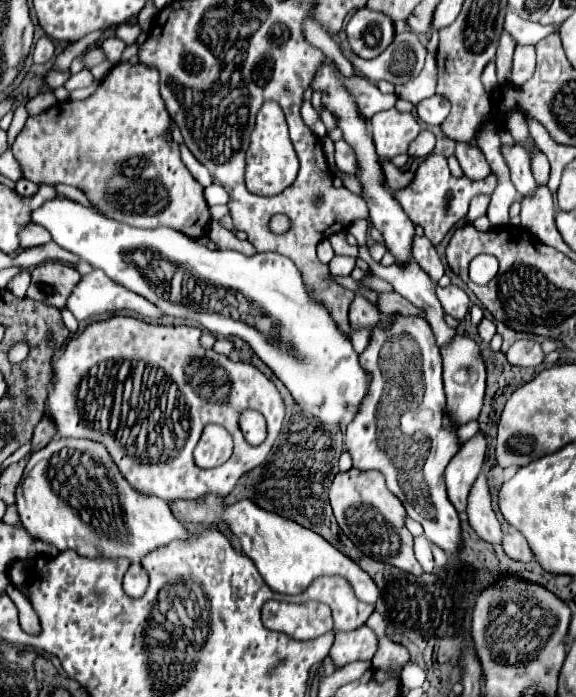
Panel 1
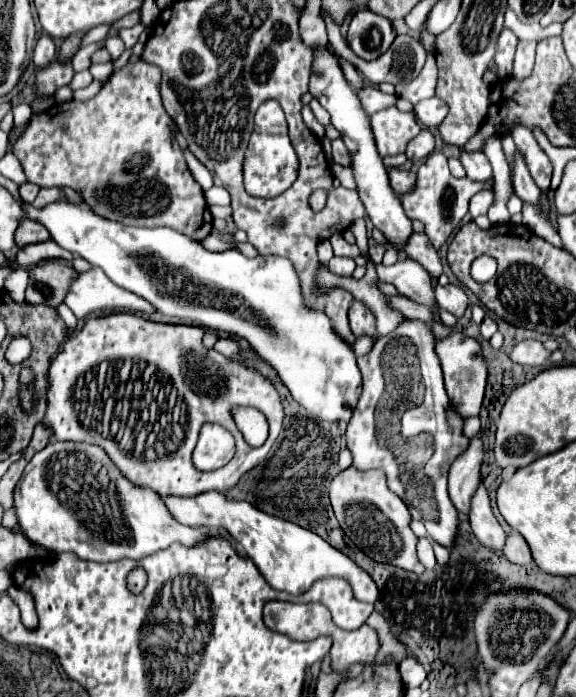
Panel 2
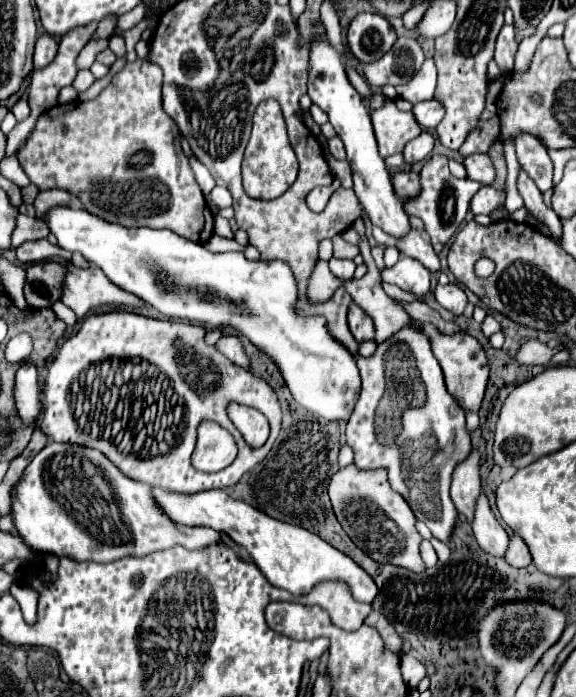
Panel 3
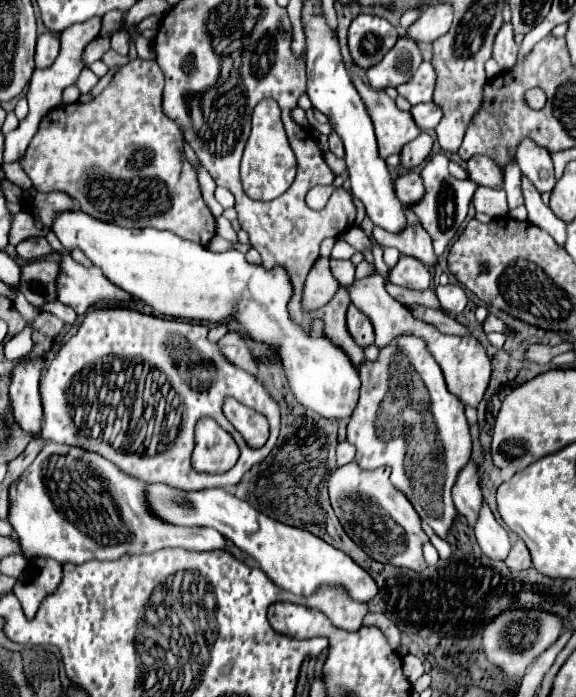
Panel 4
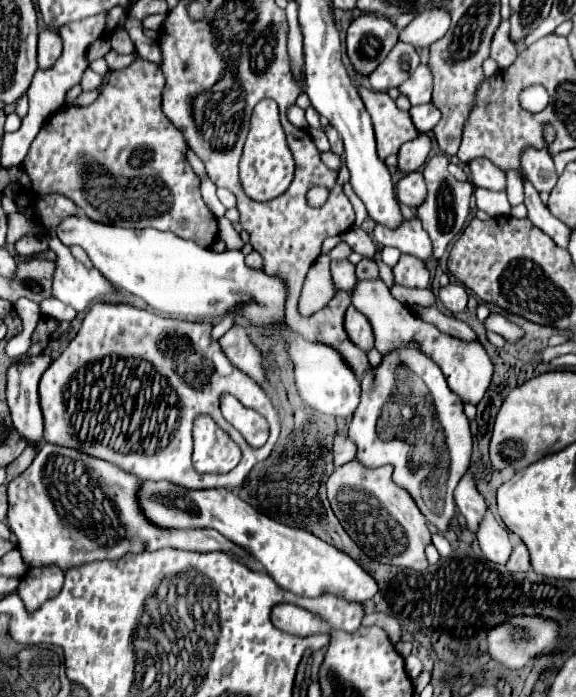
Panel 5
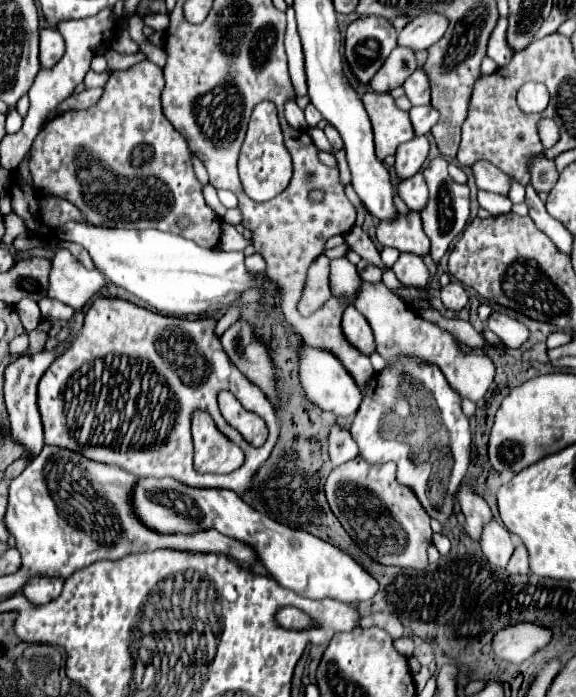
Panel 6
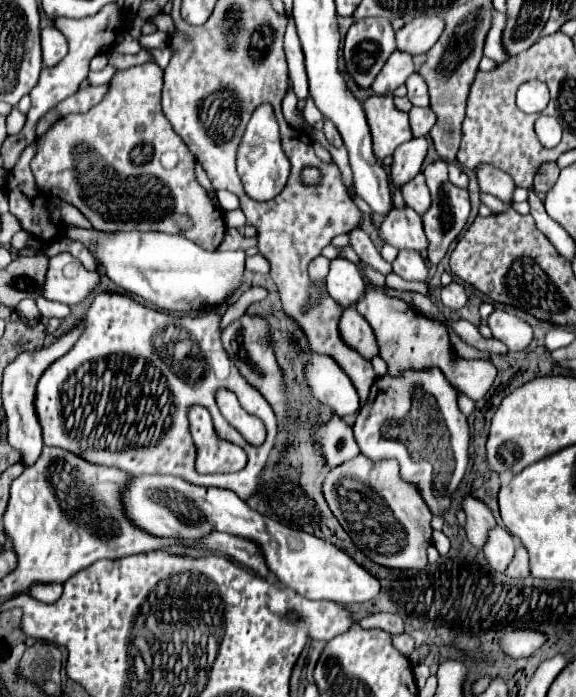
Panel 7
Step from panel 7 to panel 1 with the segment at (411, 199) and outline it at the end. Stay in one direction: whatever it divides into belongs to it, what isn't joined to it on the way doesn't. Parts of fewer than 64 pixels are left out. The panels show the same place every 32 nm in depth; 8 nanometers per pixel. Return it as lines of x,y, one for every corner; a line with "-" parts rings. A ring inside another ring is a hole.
382,160
380,164
382,164
382,168
384,168
384,178
386,178
386,184
388,184
390,190
404,188
404,186
410,184
410,180
412,180
412,172
410,172
410,170
396,168
390,160

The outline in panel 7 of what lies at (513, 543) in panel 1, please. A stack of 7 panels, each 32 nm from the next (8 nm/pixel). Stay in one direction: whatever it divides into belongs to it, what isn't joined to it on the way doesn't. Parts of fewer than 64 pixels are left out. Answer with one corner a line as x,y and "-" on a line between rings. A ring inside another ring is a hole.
524,546
516,548
516,554
514,554
510,566
506,568
506,574
512,576
512,578
524,578
524,576
530,574
530,570
528,570
528,552
526,552

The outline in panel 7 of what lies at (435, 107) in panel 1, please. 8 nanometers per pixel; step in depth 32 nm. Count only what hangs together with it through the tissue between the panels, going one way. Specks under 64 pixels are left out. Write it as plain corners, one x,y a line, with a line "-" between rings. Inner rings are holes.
426,106
426,108
412,108
408,112
408,116
410,116
410,128
412,128
414,138
428,136
432,126
436,124
436,114
432,112
430,106

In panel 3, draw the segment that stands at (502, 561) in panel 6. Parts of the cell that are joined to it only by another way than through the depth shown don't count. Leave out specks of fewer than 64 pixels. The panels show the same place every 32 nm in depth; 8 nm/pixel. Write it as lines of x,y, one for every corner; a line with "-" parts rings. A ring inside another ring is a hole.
480,492
480,496
476,498
476,512
472,518
472,530
474,530
474,536
480,544
480,548
484,548
492,556
504,556
510,538
508,538
506,530
494,518
484,492

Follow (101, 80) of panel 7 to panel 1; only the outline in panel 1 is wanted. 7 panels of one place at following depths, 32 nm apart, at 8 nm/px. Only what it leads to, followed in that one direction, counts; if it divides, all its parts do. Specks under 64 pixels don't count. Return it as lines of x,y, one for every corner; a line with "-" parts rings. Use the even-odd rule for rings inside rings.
82,70
82,72
74,74
74,76
70,76
70,80
64,84
64,88
66,88
66,90
86,88
86,86
90,86
92,82
94,82
94,76
92,76
92,72
90,72
90,70

